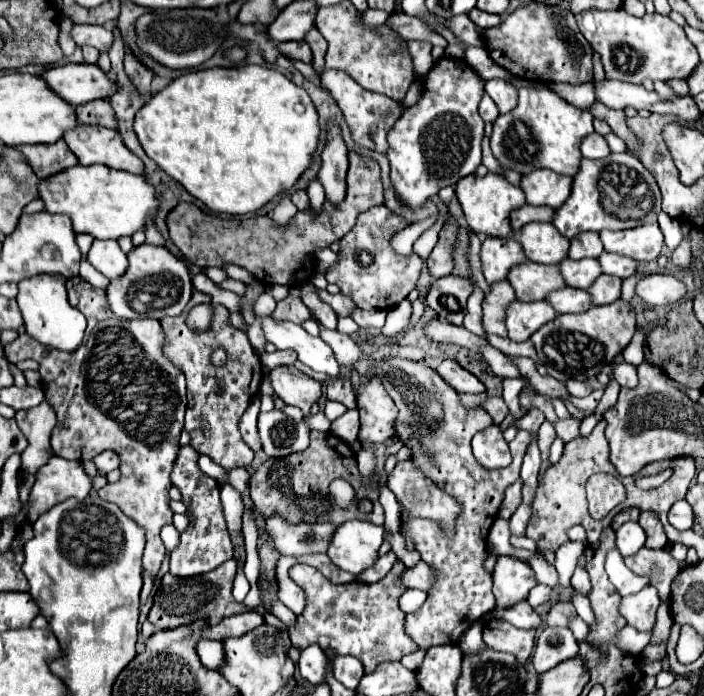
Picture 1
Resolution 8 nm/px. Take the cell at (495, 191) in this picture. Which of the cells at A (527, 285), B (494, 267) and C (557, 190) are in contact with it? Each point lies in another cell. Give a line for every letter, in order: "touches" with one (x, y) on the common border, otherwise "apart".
A: apart
B: touches (500, 237)
C: touches (524, 194)

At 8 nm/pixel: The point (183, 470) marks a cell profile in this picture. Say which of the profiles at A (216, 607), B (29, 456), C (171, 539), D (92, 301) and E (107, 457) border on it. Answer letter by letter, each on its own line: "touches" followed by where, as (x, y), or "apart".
A: touches (199, 574)
B: apart
C: touches (177, 544)
D: touches (173, 466)
E: apart

